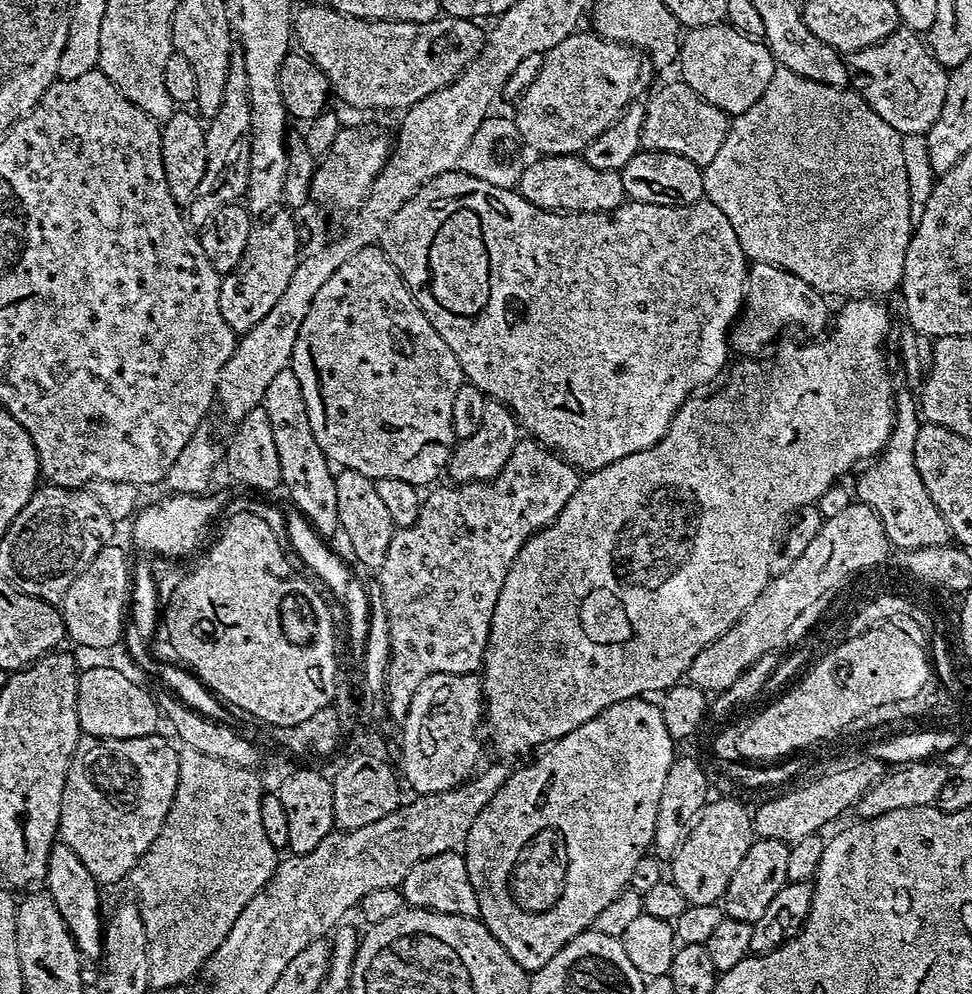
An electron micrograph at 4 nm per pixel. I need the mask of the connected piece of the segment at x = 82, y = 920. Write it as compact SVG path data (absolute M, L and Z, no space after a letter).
M63 842L53 843L48 855L46 891L52 895L54 902L58 902L58 910L62 918L66 918L66 926L72 931L72 937L81 957L99 957L102 952L101 889L90 874L90 870L82 866L82 858L78 858L78 854L74 854L74 850L70 850L70 846L66 846Z

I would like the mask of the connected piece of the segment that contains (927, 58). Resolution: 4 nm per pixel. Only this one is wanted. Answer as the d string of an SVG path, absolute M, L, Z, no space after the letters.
M901 26L882 42L851 53L850 68L855 75L857 72L864 79L864 101L872 107L874 114L878 114L878 118L882 118L882 122L886 122L886 126L894 126L901 136L923 136L930 126L934 126L934 122L938 122L938 114L942 114L942 101L946 99L949 69L933 58L927 43L909 28Z

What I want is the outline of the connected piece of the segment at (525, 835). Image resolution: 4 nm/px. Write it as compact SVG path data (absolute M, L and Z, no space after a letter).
M650 701L618 702L578 730L552 741L533 764L509 775L482 814L474 818L464 839L462 855L478 894L479 919L529 974L546 966L562 946L595 925L598 914L629 887L634 866L653 847L658 798L662 798L666 770L678 749L666 728L661 705Z

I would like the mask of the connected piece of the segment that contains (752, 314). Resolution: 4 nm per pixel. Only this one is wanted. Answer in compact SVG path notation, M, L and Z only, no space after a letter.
M751 261L748 266L748 281L744 287L744 307L740 309L740 315L728 333L731 351L740 358L760 358L767 353L764 351L768 347L769 351L785 335L783 332L787 328L801 328L804 332L812 332L808 334L823 333L830 324L827 302L829 303L825 293L802 282L798 274L790 274L790 270L782 270L766 262Z

